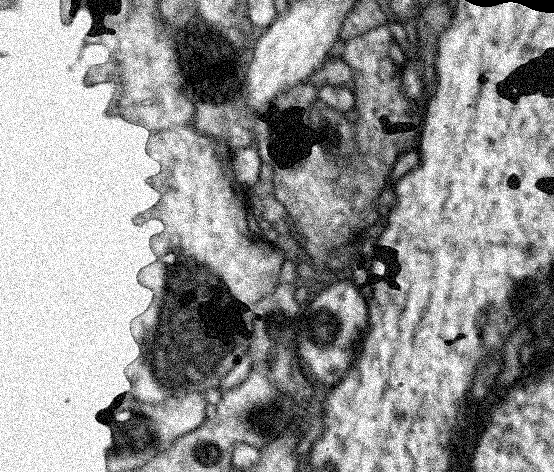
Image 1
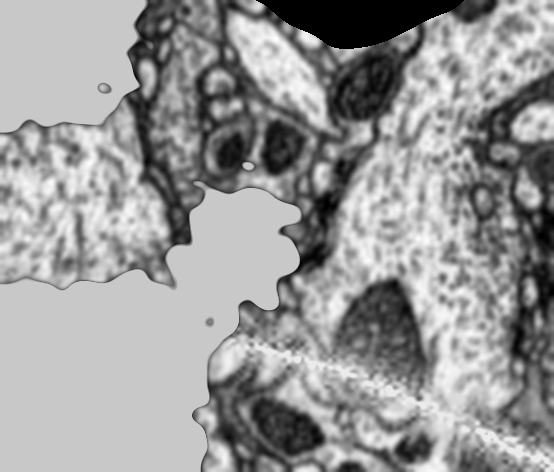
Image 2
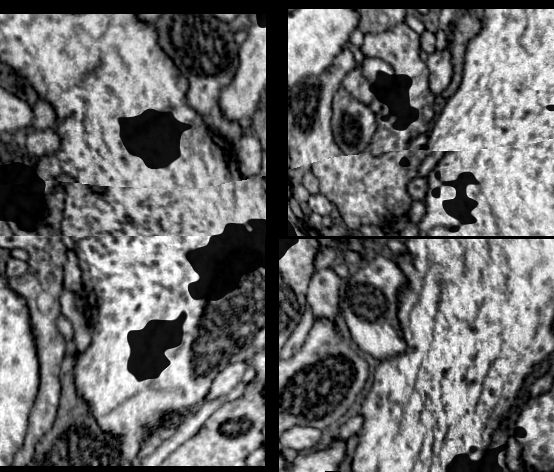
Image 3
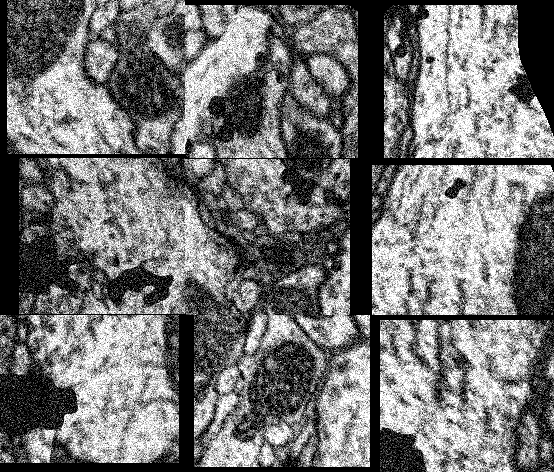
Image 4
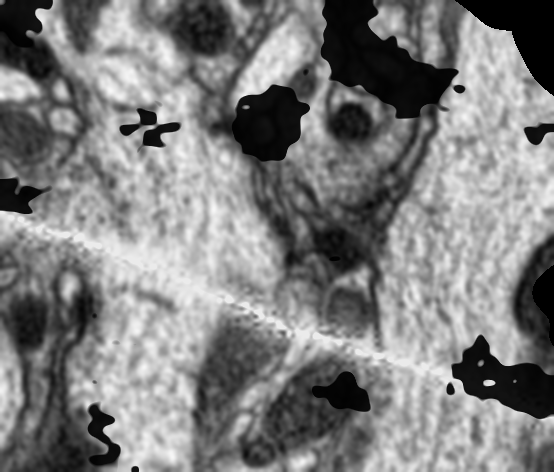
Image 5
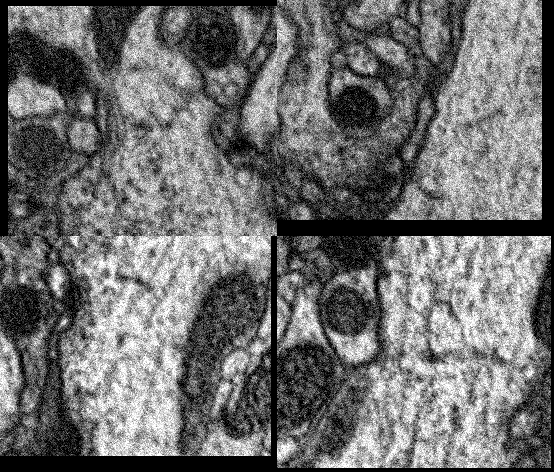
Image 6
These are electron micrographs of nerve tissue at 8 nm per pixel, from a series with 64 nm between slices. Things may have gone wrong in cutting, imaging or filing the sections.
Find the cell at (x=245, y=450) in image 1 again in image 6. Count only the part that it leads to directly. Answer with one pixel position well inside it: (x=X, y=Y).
(x=281, y=453)

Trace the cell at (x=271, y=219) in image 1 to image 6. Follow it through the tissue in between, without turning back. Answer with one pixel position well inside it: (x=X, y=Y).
(x=312, y=191)

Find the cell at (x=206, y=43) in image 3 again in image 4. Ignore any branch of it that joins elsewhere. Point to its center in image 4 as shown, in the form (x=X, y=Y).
(x=155, y=101)

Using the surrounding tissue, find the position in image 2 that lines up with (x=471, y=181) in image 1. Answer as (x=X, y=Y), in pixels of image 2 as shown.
(x=90, y=194)

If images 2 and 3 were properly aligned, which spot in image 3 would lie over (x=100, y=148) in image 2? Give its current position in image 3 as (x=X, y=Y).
(x=482, y=125)

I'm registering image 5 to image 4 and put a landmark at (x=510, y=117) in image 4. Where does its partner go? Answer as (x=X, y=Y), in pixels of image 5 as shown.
(x=551, y=144)

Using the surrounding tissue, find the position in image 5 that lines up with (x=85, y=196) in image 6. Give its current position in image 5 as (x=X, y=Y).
(x=71, y=181)

